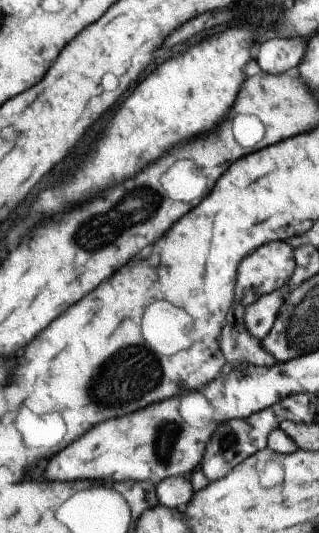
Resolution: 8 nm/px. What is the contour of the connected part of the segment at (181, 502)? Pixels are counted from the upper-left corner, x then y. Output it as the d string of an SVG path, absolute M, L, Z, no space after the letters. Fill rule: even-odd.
M170 476L155 485L157 505L165 506L165 508L182 509L191 500L193 493L191 483L185 476Z

